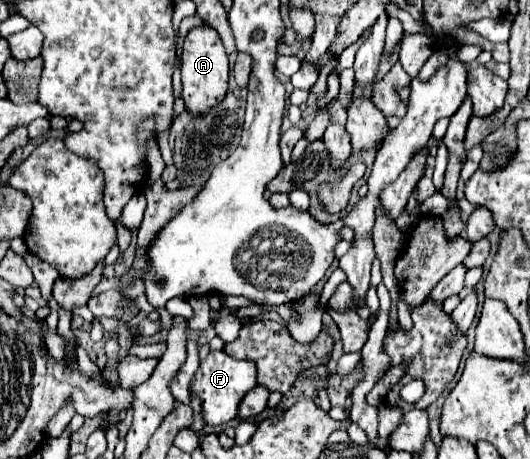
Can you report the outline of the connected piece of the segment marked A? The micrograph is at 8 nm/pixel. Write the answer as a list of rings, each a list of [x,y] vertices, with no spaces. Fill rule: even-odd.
[[[199,25],[189,31],[183,45],[183,65],[181,65],[181,83],[183,83],[183,101],[185,111],[193,117],[205,117],[215,105],[219,105],[229,89],[229,59],[221,37],[215,29]]]

